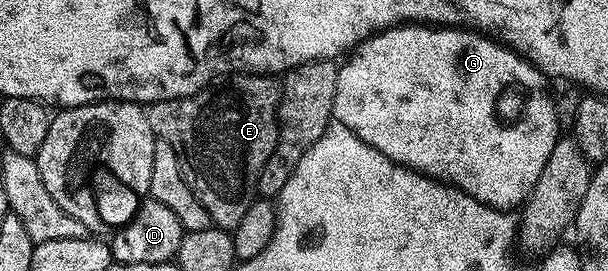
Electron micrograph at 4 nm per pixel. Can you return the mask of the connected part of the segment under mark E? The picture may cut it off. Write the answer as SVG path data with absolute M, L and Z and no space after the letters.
M254 73L236 74L228 83L231 83L228 87L223 87L212 95L210 90L204 89L197 95L190 95L188 99L170 99L150 104L146 112L156 139L169 141L169 145L173 145L179 152L184 176L191 184L197 201L201 201L201 205L209 213L212 224L224 229L234 229L241 217L245 217L245 209L249 209L249 205L255 202L259 174L265 161L269 161L275 142L279 139L277 112L281 87L274 78Z

